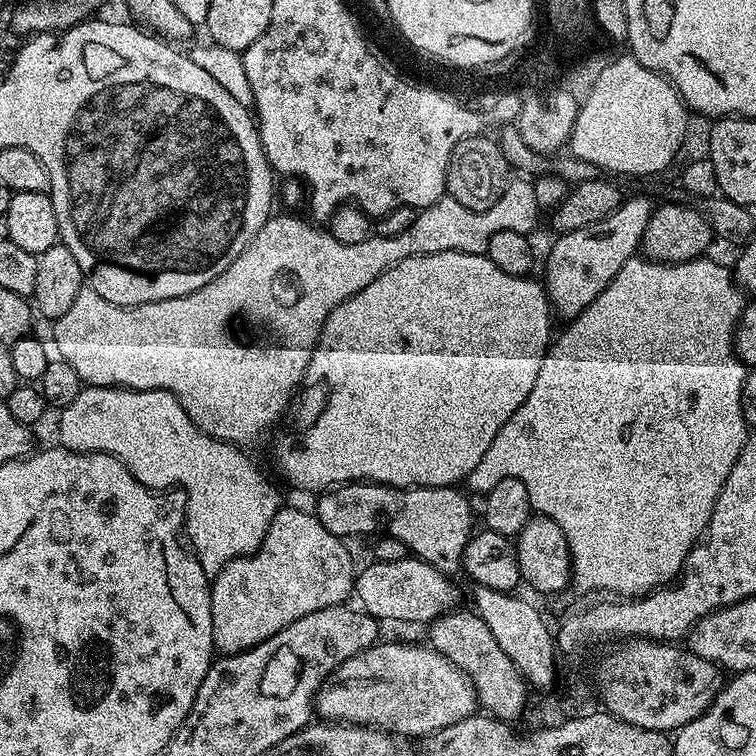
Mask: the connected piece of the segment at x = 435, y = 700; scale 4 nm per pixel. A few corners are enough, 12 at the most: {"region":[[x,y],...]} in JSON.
{"region":[[377,643],[316,693],[328,722],[423,738],[477,715],[468,675]]}

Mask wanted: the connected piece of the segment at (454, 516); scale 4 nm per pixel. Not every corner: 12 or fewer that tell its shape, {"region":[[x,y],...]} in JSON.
{"region":[[353,482],[314,514],[341,538],[383,531],[459,573],[474,535],[456,486]]}

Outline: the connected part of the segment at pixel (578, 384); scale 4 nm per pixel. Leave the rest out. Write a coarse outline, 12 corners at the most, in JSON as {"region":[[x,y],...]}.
{"region":[[628,260],[468,474],[673,583],[750,426],[729,269]]}

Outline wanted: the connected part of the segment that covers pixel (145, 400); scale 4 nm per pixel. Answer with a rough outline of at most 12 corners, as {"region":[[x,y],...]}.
{"region":[[84,386],[59,447],[109,452],[182,489],[183,531],[215,578],[282,507],[237,445],[160,388]]}

